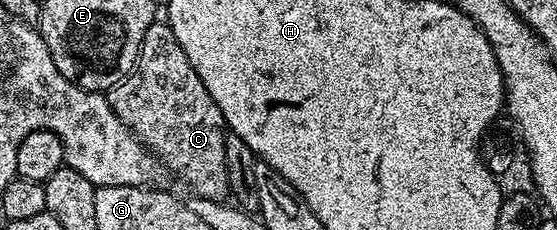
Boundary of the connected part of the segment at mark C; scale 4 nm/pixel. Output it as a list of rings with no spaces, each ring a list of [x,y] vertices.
[[[152,23],[147,28],[145,39],[141,43],[139,58],[135,61],[135,69],[121,84],[110,90],[109,100],[121,123],[125,123],[125,127],[129,127],[131,132],[139,138],[139,142],[146,149],[151,150],[170,172],[172,169],[192,189],[190,192],[194,196],[221,202],[228,200],[231,188],[225,159],[223,116],[217,103],[213,103],[213,95],[205,91],[205,83],[201,83],[201,75],[193,71],[193,63],[189,63],[189,55],[185,55],[170,25]]]

